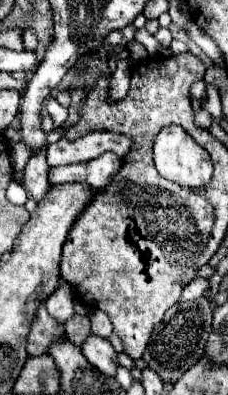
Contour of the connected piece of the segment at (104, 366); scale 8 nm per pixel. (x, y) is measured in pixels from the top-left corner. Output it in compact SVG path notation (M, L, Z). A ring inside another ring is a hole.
M91 335L85 343L83 343L83 355L87 357L89 363L93 363L101 373L105 373L107 377L115 377L119 361L117 361L117 353L111 347L111 343L103 337Z

